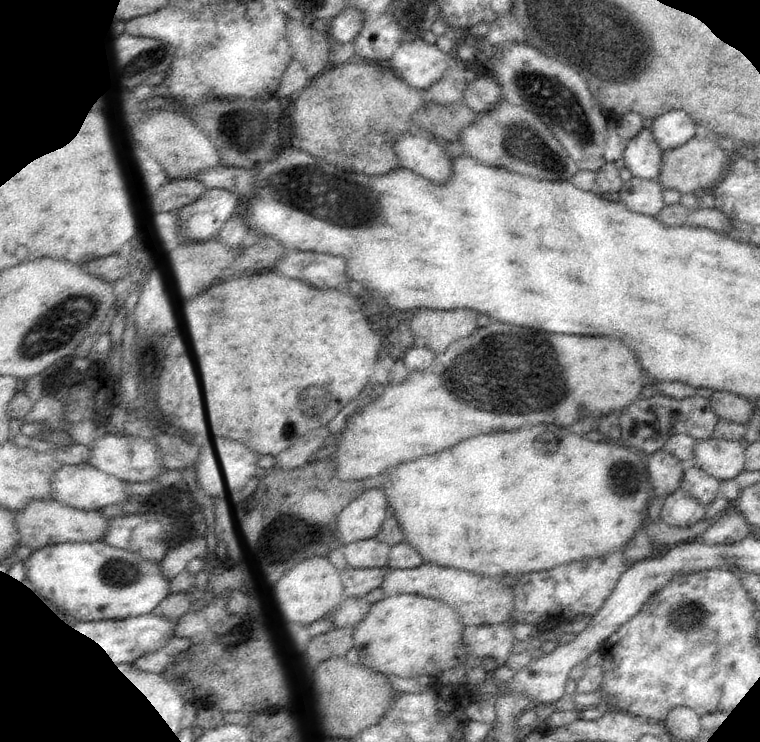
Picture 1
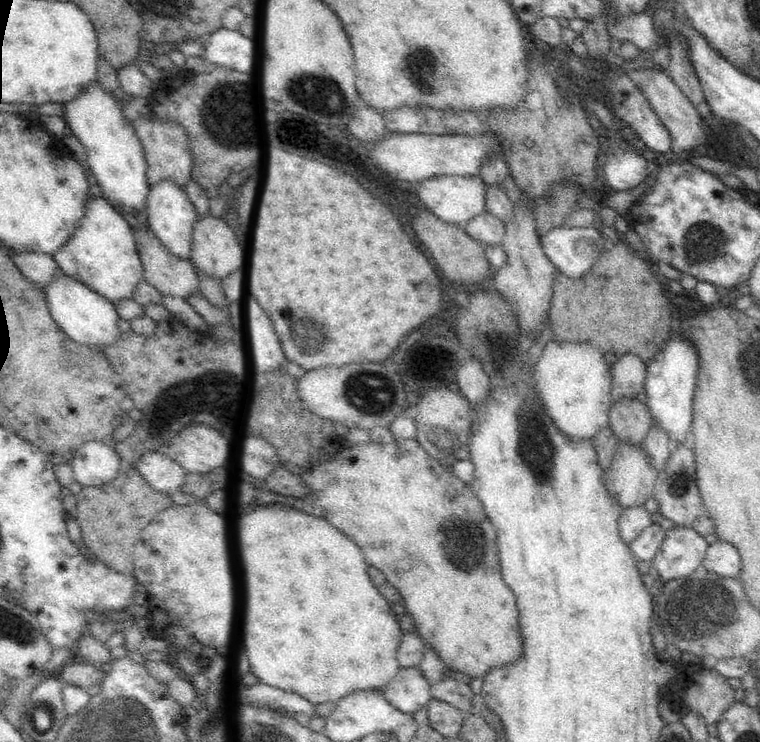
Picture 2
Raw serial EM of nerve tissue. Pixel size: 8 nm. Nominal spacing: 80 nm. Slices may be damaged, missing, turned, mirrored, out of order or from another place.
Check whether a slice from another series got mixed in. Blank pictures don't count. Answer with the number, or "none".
none

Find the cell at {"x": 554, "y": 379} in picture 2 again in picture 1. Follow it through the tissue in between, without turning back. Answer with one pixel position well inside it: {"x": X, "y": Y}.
{"x": 427, "y": 158}

